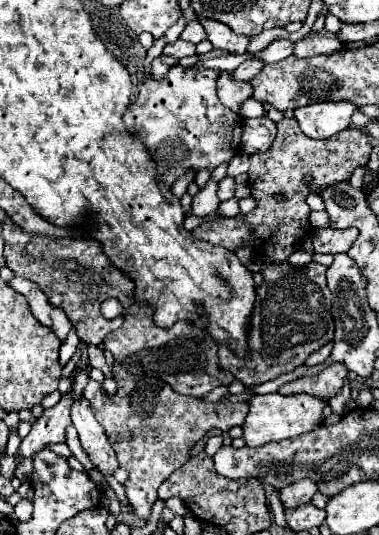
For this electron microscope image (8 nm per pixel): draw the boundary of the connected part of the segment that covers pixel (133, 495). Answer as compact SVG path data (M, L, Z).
M114 361L112 375L118 383L118 391L114 395L108 395L96 383L90 383L84 389L84 397L90 401L98 423L104 427L120 467L128 471L126 497L134 507L134 513L148 519L162 481L190 459L190 451L206 433L212 429L228 431L234 425L242 425L248 413L248 403L232 403L226 399L210 403L202 397L186 397L176 393L162 379L154 377L154 381L140 381L120 361Z

